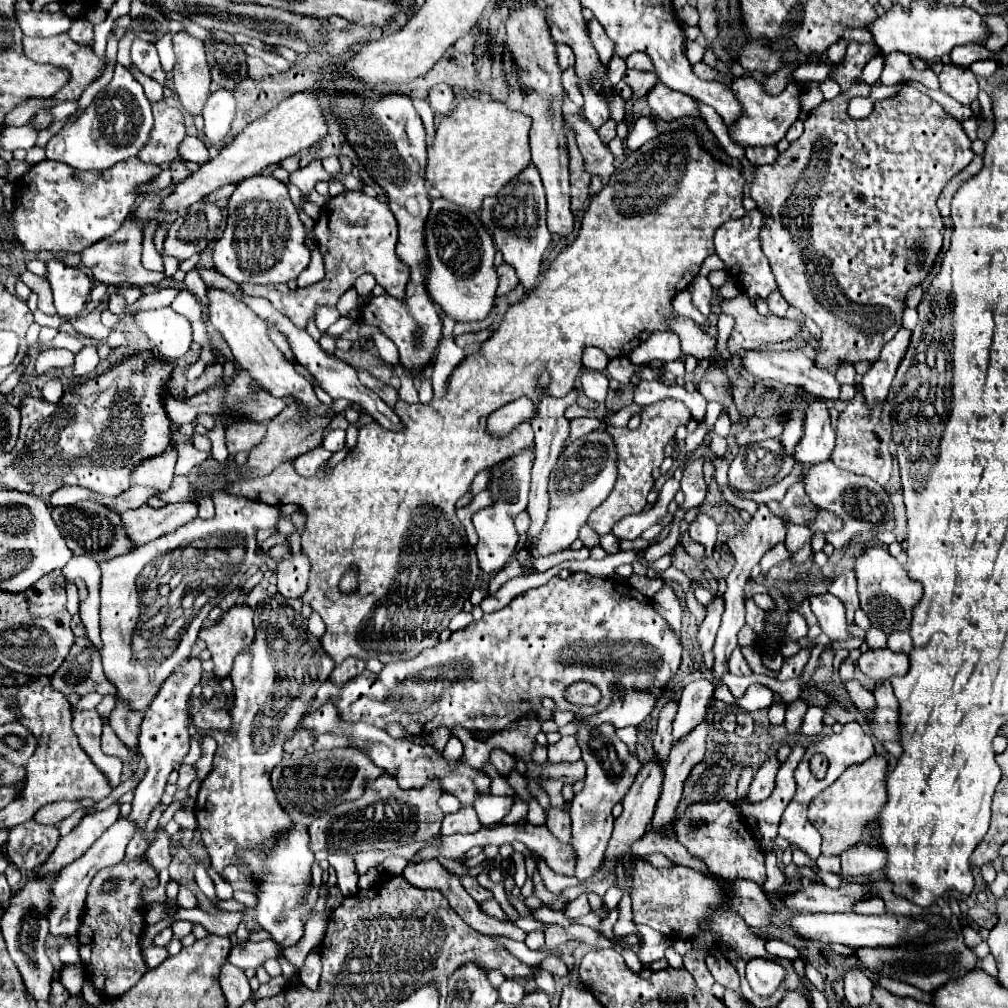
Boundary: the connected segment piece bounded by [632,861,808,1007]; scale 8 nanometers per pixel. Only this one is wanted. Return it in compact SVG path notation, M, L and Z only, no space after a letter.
M636 861L634 865L634 887L632 887L632 911L634 911L634 923L644 923L656 931L660 931L662 935L666 935L668 939L690 939L696 937L698 931L718 931L722 935L720 939L720 949L728 955L728 959L732 961L732 965L736 967L738 975L740 975L740 991L744 997L748 997L752 1001L752 1005L756 1007L772 1007L782 999L782 991L784 989L802 989L806 995L808 991L802 987L796 971L792 969L792 961L788 961L788 971L786 977L782 981L782 989L776 991L772 997L764 999L760 995L756 995L746 977L744 977L744 969L746 963L766 955L766 940L757 937L750 931L750 928L738 913L734 911L722 911L720 909L720 901L722 901L722 887L716 879L712 879L710 875L698 873L694 869L682 867L682 865L674 865L670 869L658 869L652 867L646 861Z

